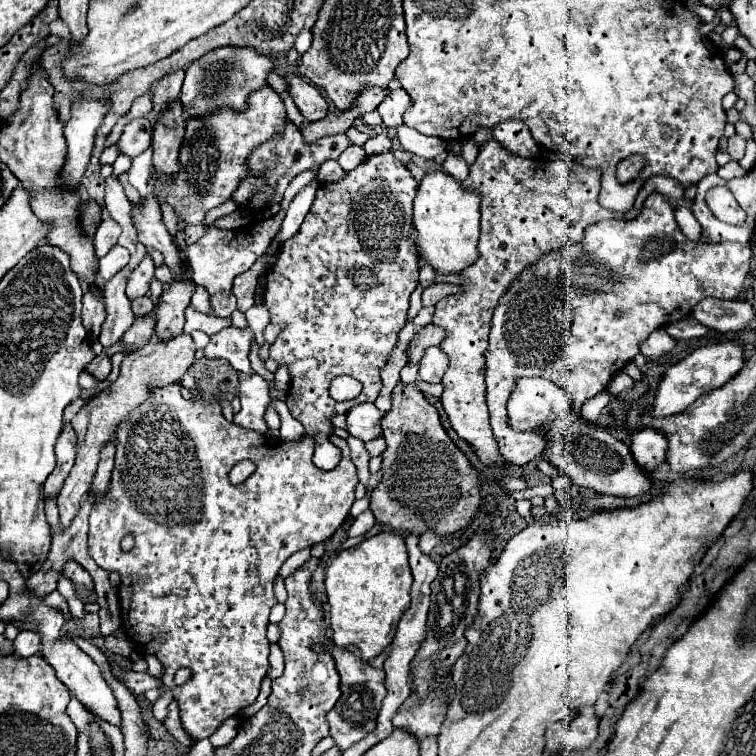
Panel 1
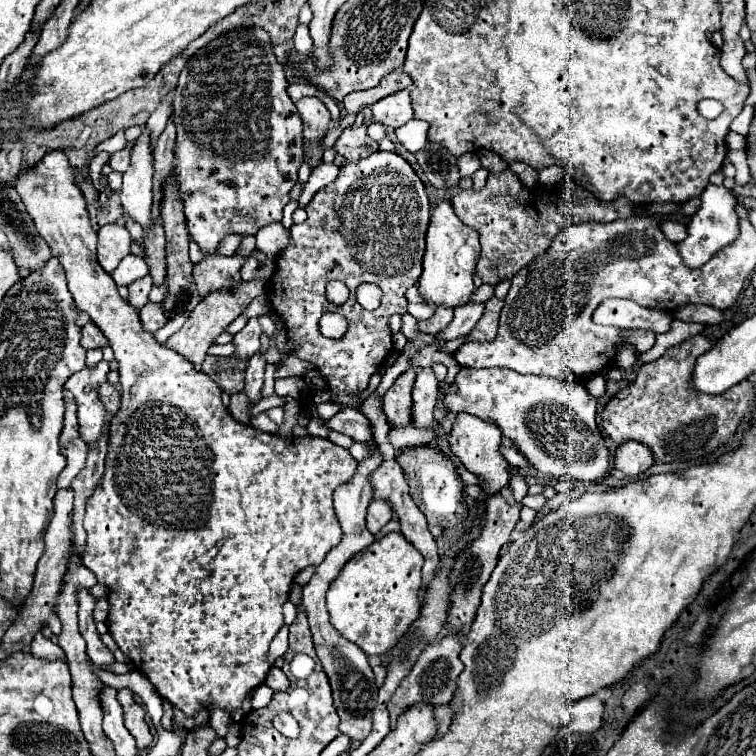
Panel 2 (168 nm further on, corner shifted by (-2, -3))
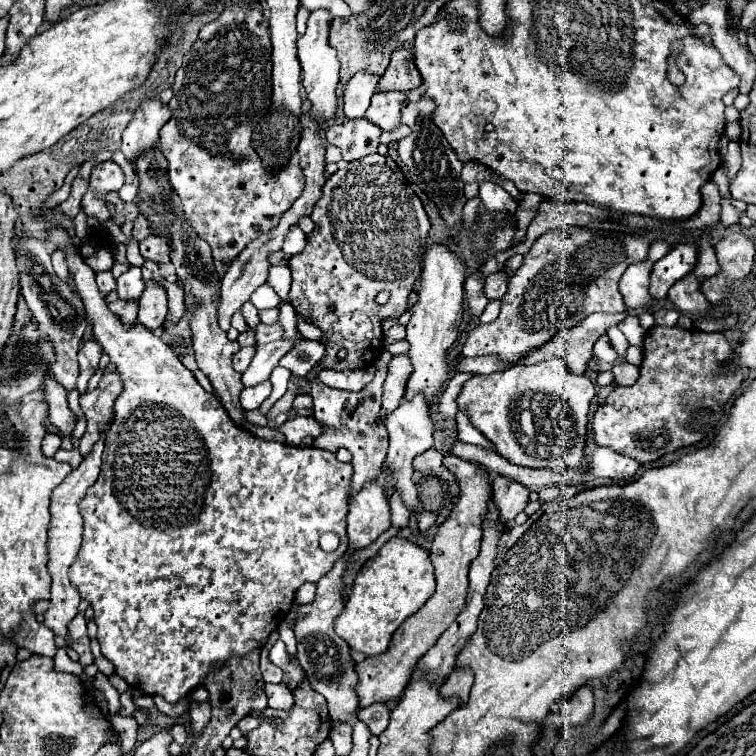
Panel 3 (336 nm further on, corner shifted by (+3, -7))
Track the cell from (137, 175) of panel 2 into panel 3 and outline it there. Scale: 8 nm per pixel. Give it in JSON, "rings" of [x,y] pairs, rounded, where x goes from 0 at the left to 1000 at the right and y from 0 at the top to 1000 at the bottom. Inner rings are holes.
{"rings":[[[192,132],[184,140],[176,159],[165,169],[160,185],[160,201],[165,204],[173,220],[184,204],[197,201],[208,190],[210,172],[224,156],[226,148],[221,138],[213,138],[210,132]]]}

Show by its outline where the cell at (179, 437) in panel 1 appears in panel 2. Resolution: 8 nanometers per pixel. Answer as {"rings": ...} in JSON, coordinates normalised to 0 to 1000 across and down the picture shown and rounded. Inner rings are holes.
{"rings":[[[79,198],[63,201],[56,209],[56,214],[50,214],[45,222],[29,225],[19,249],[24,251],[29,267],[34,270],[34,278],[48,296],[48,304],[63,320],[63,325],[69,328],[69,336],[85,352],[90,381],[98,394],[101,410],[114,413],[119,423],[132,434],[132,439],[143,447],[146,460],[151,463],[151,474],[159,481],[156,492],[159,492],[159,508],[161,508],[161,537],[146,561],[146,585],[143,585],[138,630],[130,638],[130,646],[122,651],[122,656],[114,664],[111,701],[116,712],[114,712],[114,722],[108,733],[108,746],[124,757],[132,772],[140,772],[143,778],[143,799],[146,799],[143,820],[140,820],[143,836],[156,852],[156,857],[175,873],[180,886],[183,889],[188,886],[188,892],[201,902],[206,915],[214,923],[220,923],[225,931],[238,937],[243,944],[254,947],[262,939],[278,937],[283,931],[296,937],[299,942],[307,942],[310,937],[320,931],[323,921],[331,913],[336,913],[341,905],[349,902],[352,892],[360,884],[354,876],[354,854],[376,825],[373,802],[384,788],[389,762],[407,749],[421,749],[429,741],[429,735],[452,714],[450,690],[439,669],[439,651],[444,643],[460,638],[468,630],[474,611],[463,603],[458,593],[439,587],[434,579],[415,579],[415,577],[370,579],[365,574],[352,574],[336,563],[312,558],[291,529],[294,516],[288,513],[288,508],[270,492],[262,492],[241,468],[206,452],[204,442],[188,434],[183,413],[167,397],[159,394],[148,365],[140,362],[127,344],[127,307],[119,299],[111,259],[98,241],[98,228],[93,225],[93,217],[85,201]]]}

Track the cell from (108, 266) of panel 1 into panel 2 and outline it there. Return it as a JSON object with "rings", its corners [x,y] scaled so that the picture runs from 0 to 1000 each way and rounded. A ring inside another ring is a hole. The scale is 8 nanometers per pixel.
{"rings":[[[172,336],[172,339],[161,341],[161,347],[159,347],[159,352],[151,357],[148,368],[151,368],[153,378],[172,378],[175,373],[190,368],[193,362],[196,362],[196,357],[193,357],[190,341]]]}

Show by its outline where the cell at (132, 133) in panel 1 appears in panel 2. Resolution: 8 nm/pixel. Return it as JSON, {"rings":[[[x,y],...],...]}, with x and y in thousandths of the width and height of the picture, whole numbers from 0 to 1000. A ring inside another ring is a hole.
{"rings":[[[164,196],[164,198],[159,198],[159,201],[153,201],[153,204],[148,204],[148,209],[146,209],[146,222],[151,225],[151,228],[167,228],[169,225],[169,220],[172,220],[172,198],[169,196]]]}

